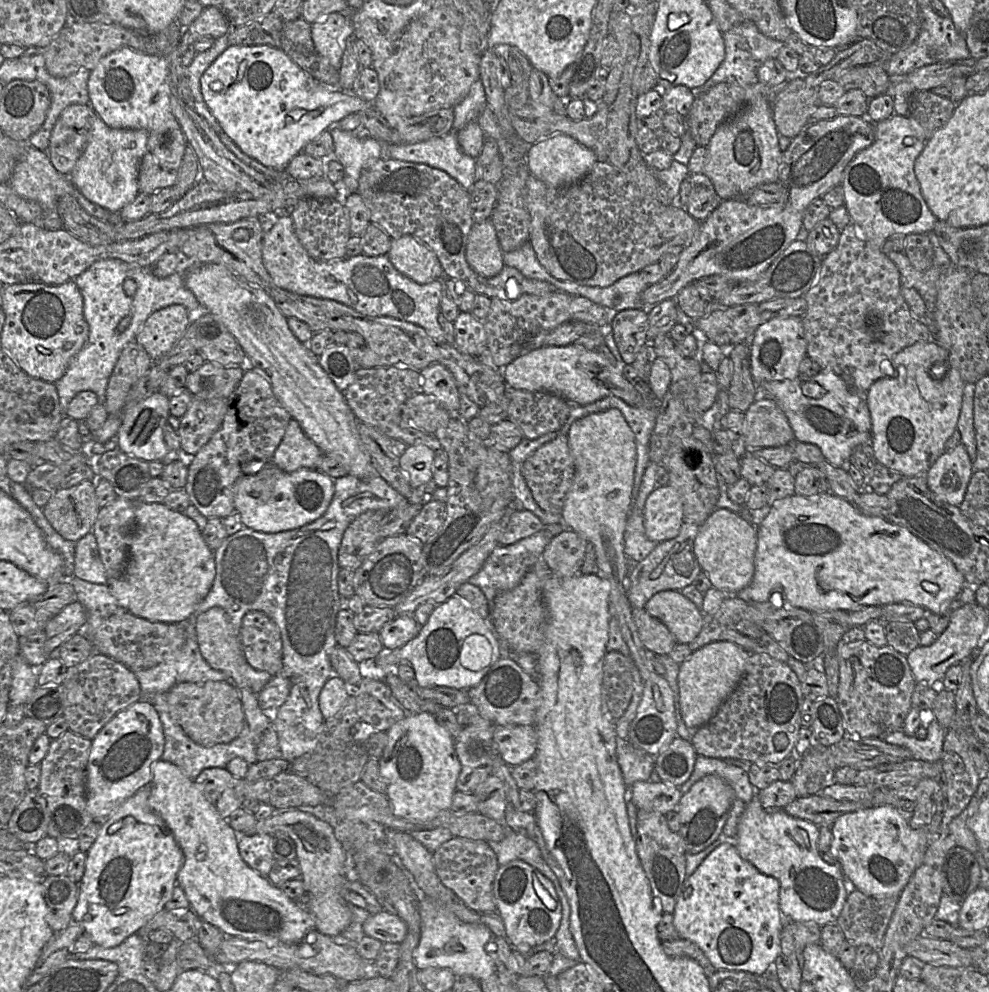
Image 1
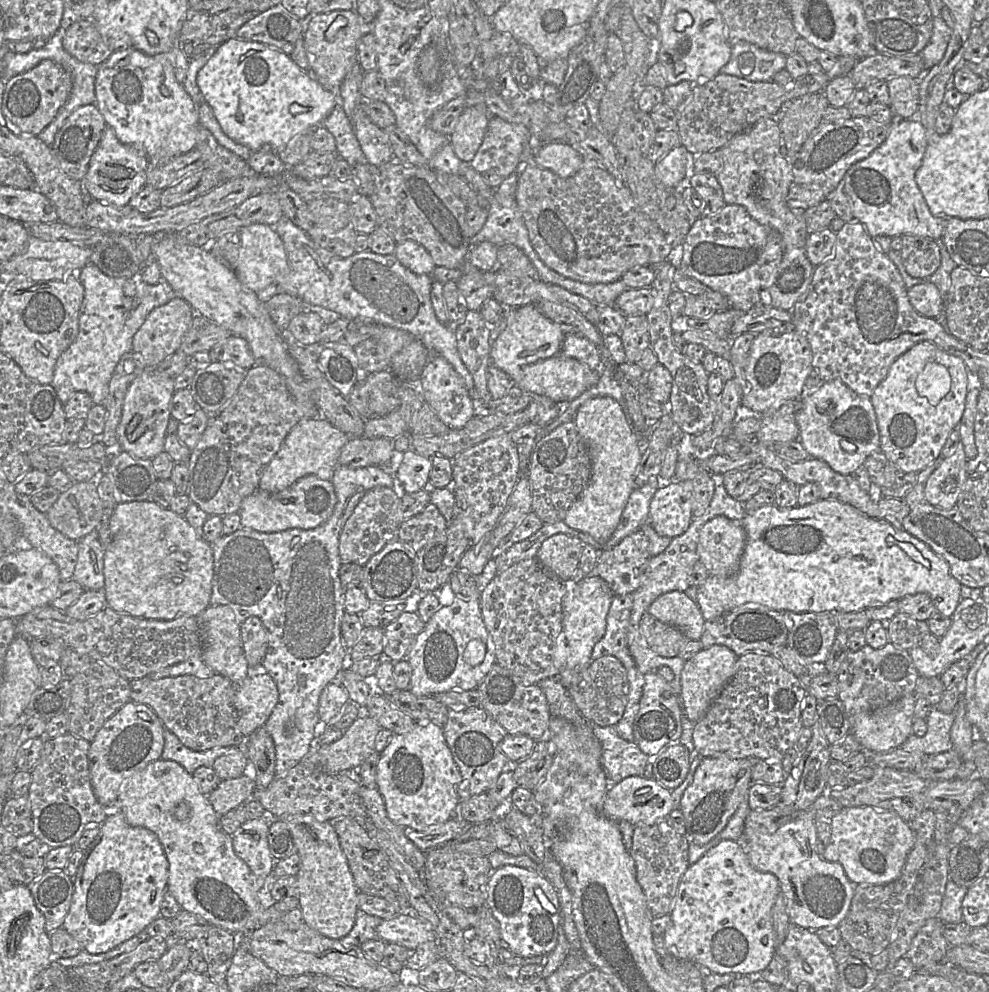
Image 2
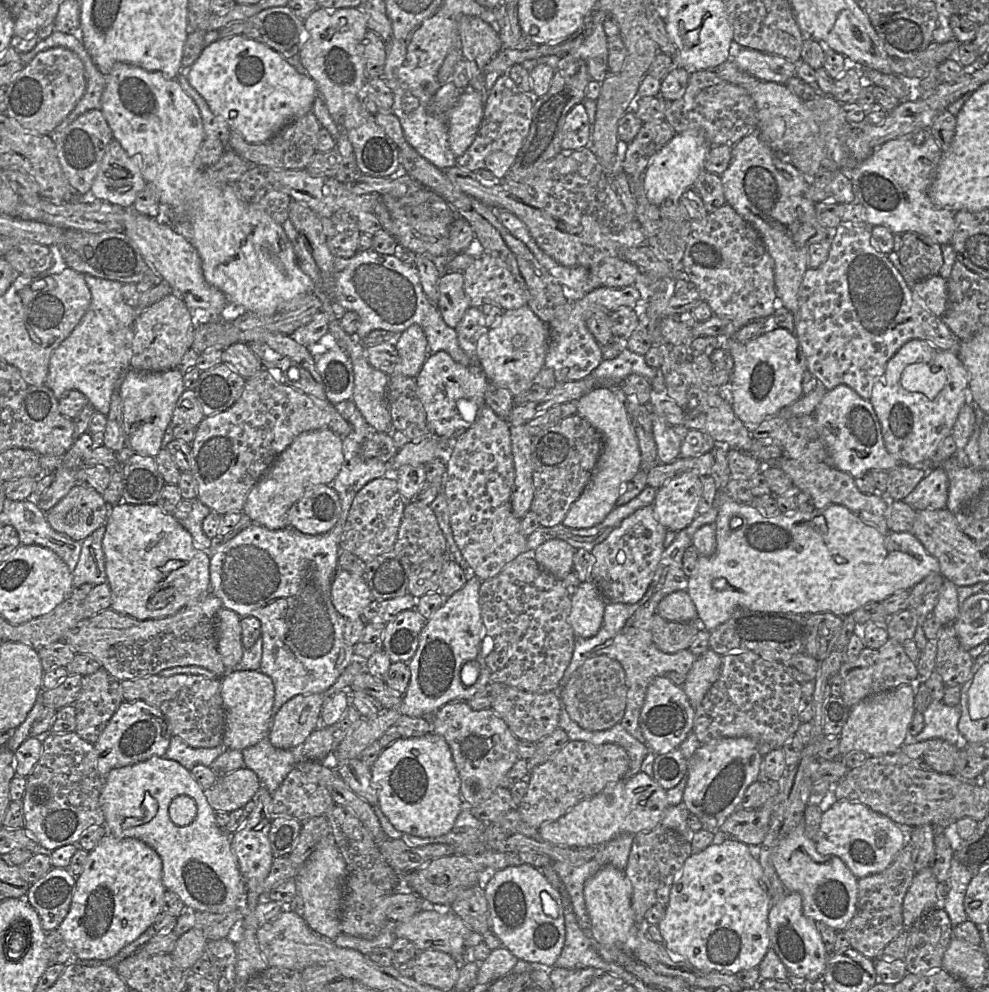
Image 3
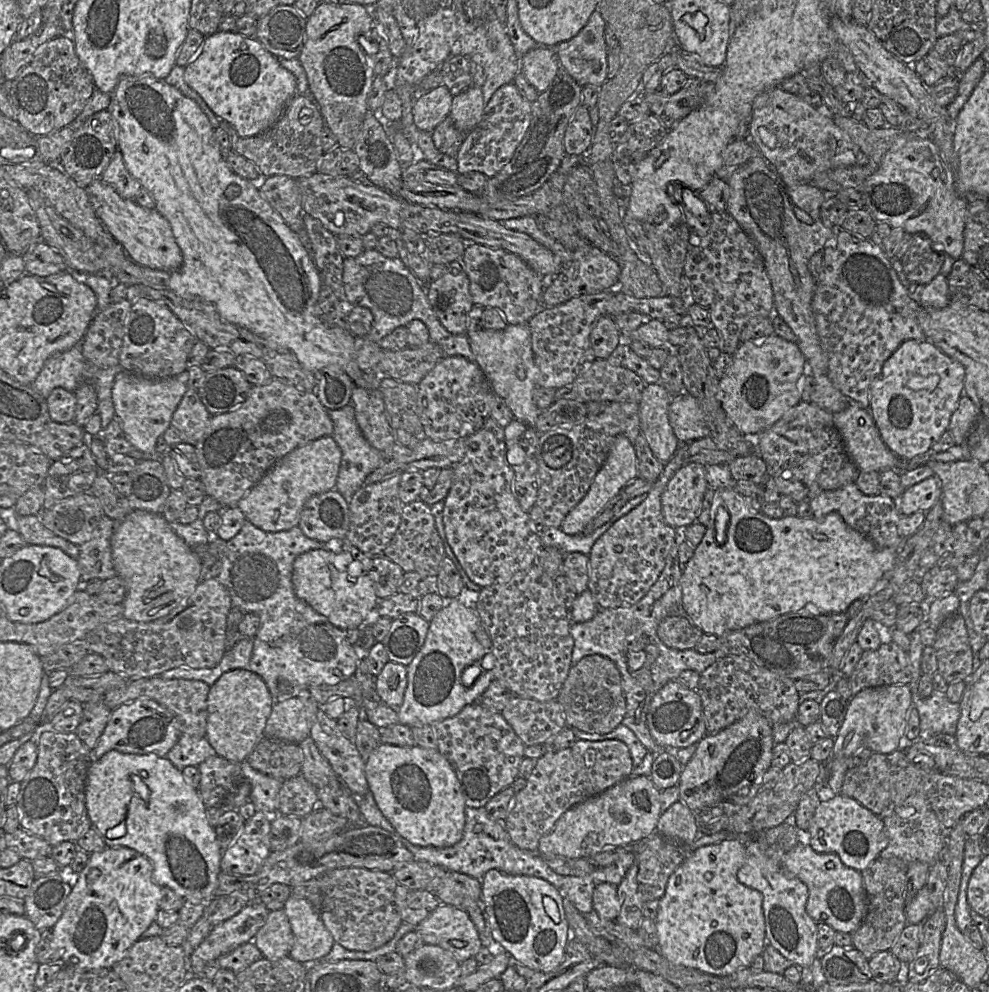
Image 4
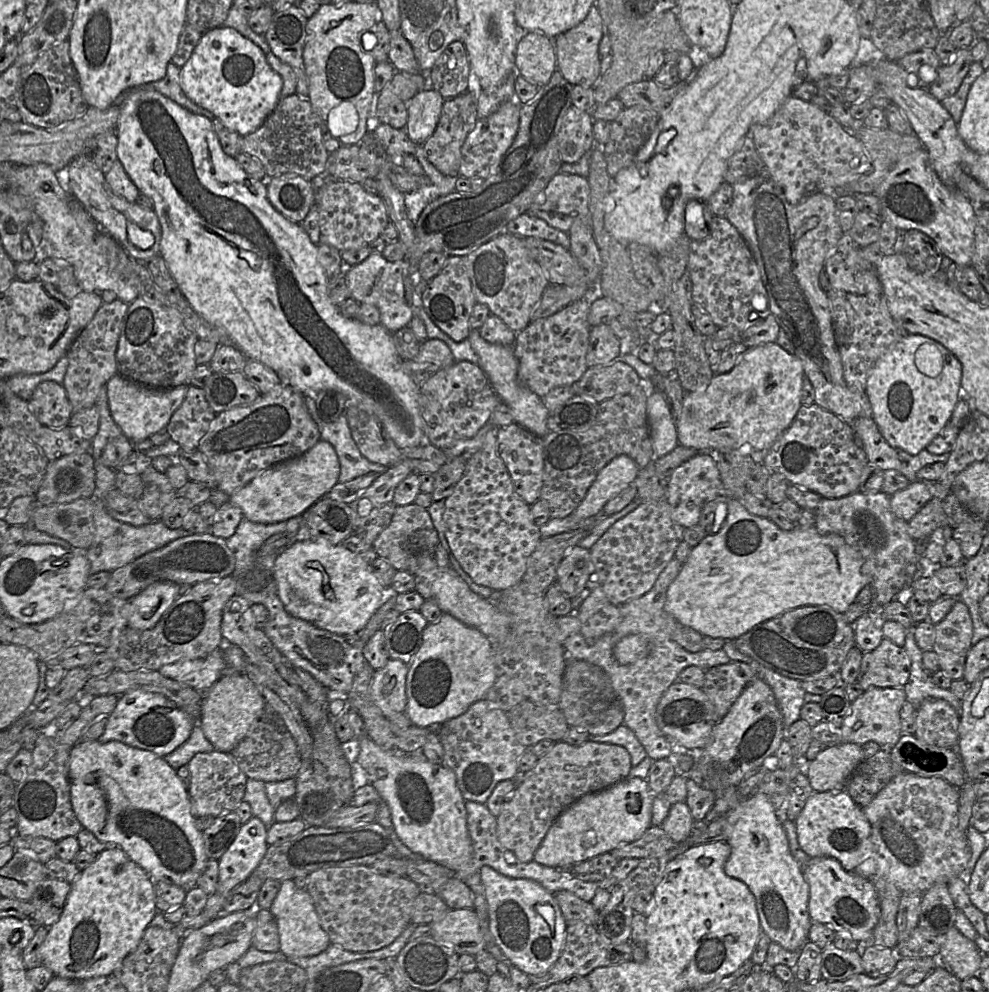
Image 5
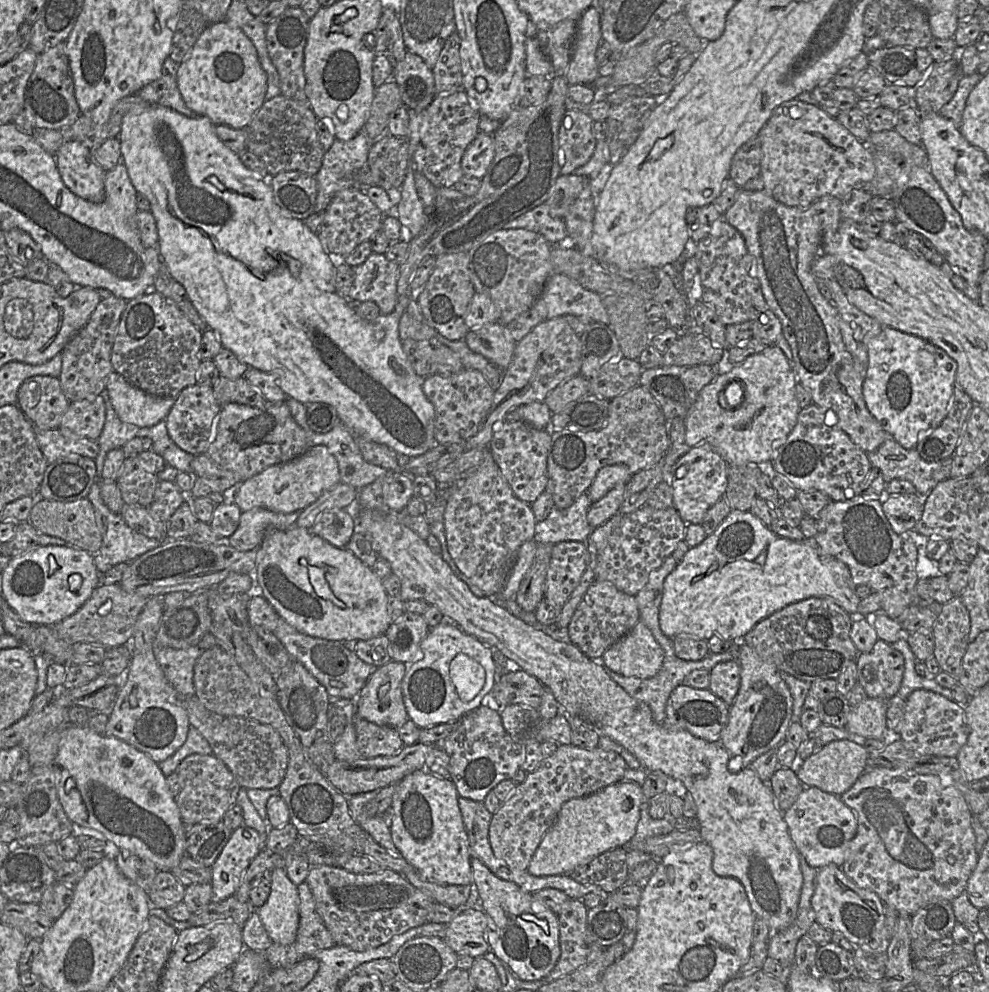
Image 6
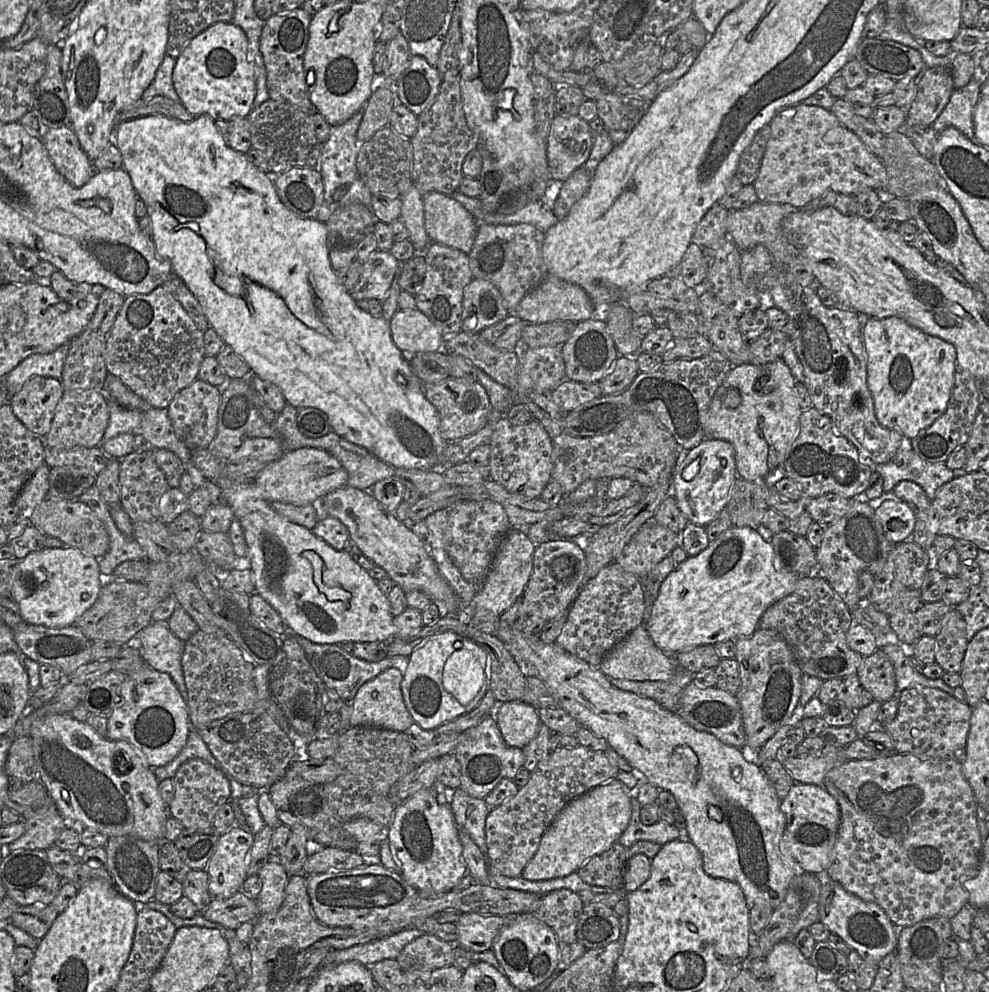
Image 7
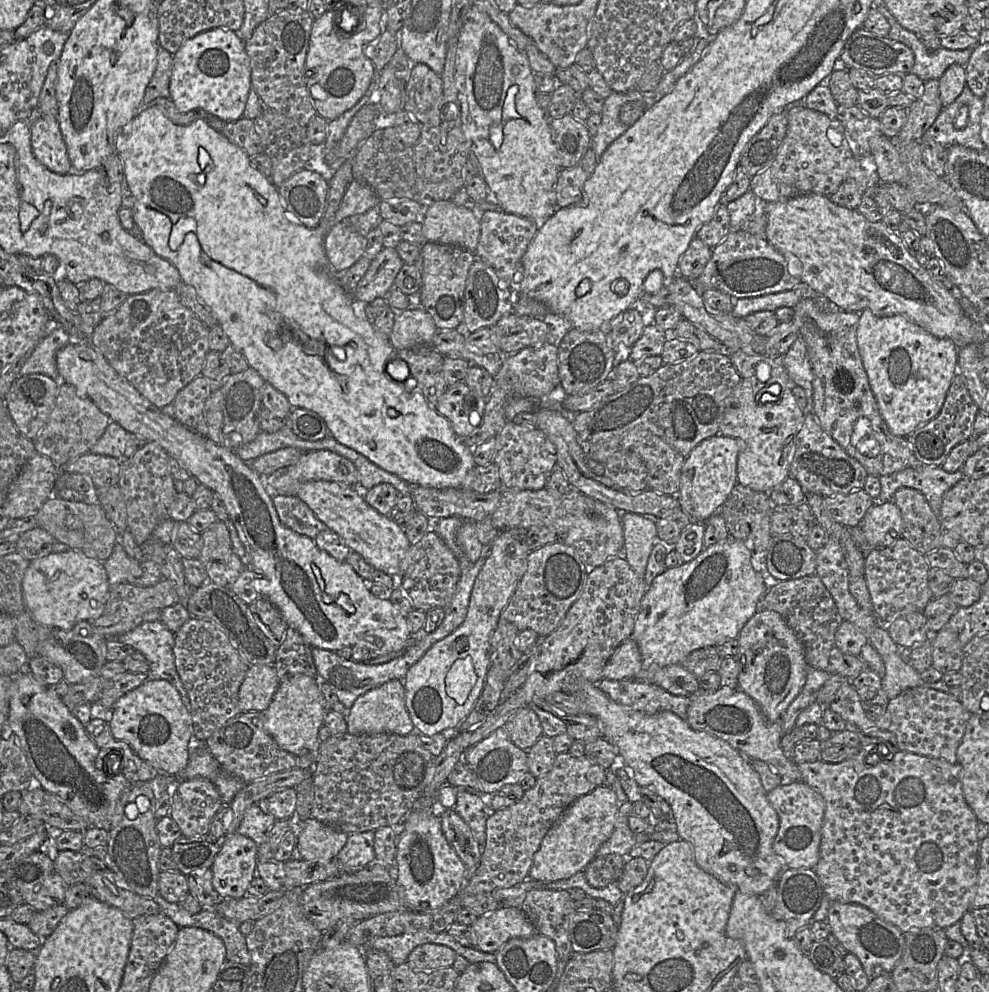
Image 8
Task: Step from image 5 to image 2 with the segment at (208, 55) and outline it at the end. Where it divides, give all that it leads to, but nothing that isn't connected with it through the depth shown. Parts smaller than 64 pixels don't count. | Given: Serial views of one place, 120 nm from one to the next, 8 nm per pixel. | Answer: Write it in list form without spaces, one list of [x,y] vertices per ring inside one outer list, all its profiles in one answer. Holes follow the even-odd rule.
[[[237,37],[218,46],[213,56],[199,70],[197,85],[224,134],[252,151],[283,149],[293,137],[321,126],[337,105],[337,95],[326,90],[311,73],[301,70],[289,55],[276,48]],[[291,104],[299,104],[308,110],[292,115],[289,111]]]

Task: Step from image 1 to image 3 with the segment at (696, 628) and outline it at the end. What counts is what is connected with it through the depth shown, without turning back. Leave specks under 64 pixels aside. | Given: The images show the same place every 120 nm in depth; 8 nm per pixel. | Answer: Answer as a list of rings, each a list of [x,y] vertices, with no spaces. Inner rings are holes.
[[[675,591],[664,597],[656,613],[662,618],[678,623],[698,623],[698,613],[687,591]]]

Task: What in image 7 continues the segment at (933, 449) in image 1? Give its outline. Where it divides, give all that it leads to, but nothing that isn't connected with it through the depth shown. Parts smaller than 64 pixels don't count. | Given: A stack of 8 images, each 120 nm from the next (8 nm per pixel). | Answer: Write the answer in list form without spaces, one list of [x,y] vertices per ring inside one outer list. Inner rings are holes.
[[[896,316],[884,319],[870,317],[863,329],[863,344],[867,355],[867,385],[874,401],[878,422],[902,436],[914,438],[947,409],[957,372],[955,346],[909,325]]]

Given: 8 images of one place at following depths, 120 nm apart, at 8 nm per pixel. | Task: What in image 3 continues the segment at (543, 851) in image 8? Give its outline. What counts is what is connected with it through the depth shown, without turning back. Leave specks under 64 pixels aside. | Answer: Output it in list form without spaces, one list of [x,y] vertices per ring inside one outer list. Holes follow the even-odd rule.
[[[646,773],[606,786],[600,793],[584,799],[559,819],[544,822],[538,829],[540,837],[549,843],[565,847],[598,847],[619,834],[636,835],[650,831],[660,824],[665,810],[670,806],[667,790]]]

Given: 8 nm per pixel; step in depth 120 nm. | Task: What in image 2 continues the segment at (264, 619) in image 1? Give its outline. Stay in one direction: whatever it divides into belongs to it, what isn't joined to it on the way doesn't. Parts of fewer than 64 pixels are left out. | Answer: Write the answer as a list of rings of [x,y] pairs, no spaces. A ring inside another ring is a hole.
[[[251,616],[241,624],[241,640],[248,665],[262,664],[268,649],[268,633],[260,618]]]

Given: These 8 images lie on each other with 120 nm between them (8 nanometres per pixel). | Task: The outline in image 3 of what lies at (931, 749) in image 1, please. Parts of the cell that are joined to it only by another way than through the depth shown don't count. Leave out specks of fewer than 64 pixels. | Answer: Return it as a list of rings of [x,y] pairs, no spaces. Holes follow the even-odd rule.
[[[932,700],[930,705],[922,713],[924,718],[924,728],[916,736],[912,736],[907,731],[907,738],[903,744],[913,744],[922,742],[932,738],[940,738],[959,749],[963,749],[967,744],[958,730],[958,722],[960,719],[960,705],[949,706],[942,700]]]

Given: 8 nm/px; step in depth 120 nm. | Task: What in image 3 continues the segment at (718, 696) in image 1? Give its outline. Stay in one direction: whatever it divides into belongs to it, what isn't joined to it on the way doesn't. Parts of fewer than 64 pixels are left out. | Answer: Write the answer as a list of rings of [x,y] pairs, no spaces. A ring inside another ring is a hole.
[[[708,649],[697,658],[687,673],[683,690],[694,708],[702,702],[712,684],[718,679],[721,662],[721,656]]]

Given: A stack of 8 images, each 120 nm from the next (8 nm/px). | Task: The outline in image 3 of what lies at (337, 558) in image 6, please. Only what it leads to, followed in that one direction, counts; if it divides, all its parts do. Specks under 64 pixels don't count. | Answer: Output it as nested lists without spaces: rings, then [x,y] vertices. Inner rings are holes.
[[[338,569],[332,581],[331,600],[345,619],[357,619],[373,597],[362,576]]]

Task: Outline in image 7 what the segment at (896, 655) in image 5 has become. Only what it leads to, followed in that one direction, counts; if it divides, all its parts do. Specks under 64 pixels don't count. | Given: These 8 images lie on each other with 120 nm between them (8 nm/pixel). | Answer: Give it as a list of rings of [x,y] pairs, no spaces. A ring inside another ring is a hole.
[[[880,649],[865,656],[857,675],[862,688],[868,690],[879,702],[885,702],[896,693],[896,677],[892,662]]]

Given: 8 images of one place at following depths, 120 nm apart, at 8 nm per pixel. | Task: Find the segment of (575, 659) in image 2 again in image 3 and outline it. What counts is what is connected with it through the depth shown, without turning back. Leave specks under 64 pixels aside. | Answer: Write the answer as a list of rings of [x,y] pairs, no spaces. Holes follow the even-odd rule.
[[[592,580],[581,583],[570,600],[568,622],[575,637],[590,638],[596,635],[602,625],[607,603],[597,585]]]

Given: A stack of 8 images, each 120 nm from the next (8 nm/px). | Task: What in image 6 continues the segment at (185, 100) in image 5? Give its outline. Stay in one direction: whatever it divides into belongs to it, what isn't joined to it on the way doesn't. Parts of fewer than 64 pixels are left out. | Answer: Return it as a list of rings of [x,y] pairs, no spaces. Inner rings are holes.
[[[168,56],[163,63],[161,77],[133,95],[139,96],[151,104],[159,104],[175,110],[187,117],[198,117],[186,106],[179,92],[177,87],[178,67],[179,64],[172,61]]]

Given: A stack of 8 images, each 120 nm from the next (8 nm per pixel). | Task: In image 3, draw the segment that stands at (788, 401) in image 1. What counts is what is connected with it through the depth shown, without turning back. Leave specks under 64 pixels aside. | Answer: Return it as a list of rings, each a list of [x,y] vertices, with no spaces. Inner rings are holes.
[[[841,384],[827,390],[813,416],[829,462],[838,470],[857,478],[872,470],[889,471],[905,464],[887,451],[881,424],[870,401],[860,397],[852,388]]]

